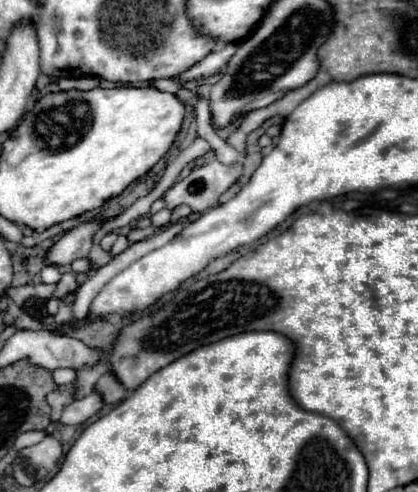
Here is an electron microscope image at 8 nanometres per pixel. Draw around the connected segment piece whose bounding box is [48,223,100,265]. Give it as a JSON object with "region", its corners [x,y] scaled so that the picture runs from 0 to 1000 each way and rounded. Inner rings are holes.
{"region":[[[201,453],[148,478],[115,510],[115,530],[129,539],[158,539],[172,535],[177,526],[211,522],[215,502],[220,502],[220,478],[239,453]]]}

